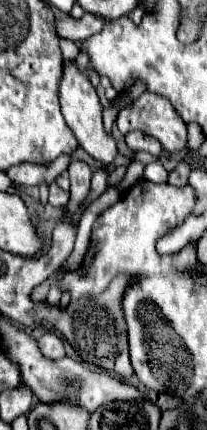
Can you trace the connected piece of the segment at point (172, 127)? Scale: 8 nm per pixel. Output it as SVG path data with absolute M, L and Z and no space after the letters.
M149 91L117 115L117 127L123 135L127 135L127 131L141 131L159 139L167 153L187 149L185 121L177 115L171 103L167 103L167 99L161 99L161 95L151 95Z

